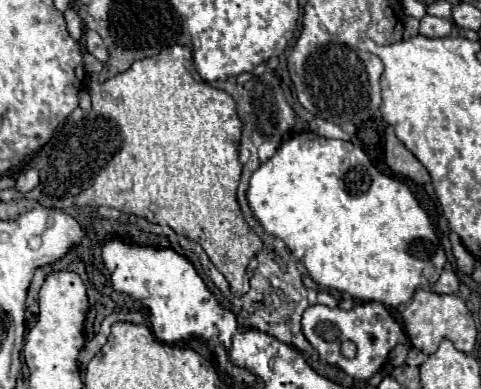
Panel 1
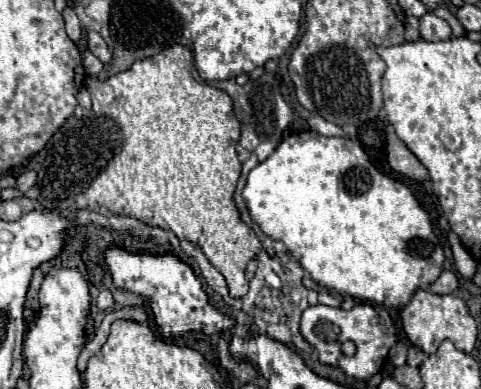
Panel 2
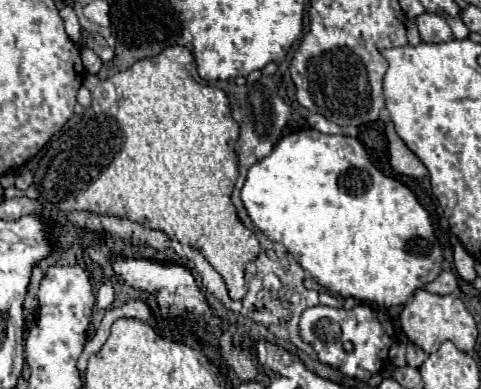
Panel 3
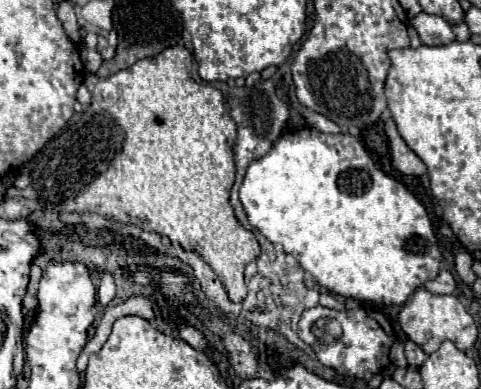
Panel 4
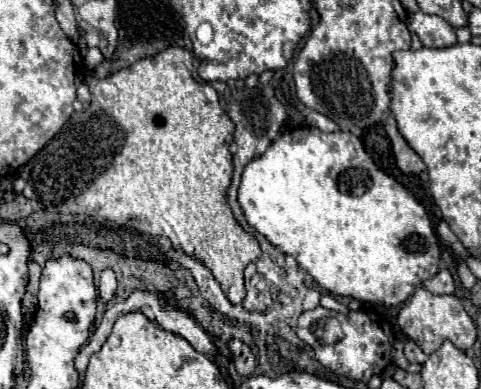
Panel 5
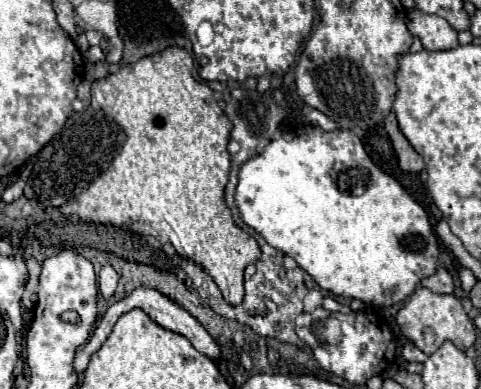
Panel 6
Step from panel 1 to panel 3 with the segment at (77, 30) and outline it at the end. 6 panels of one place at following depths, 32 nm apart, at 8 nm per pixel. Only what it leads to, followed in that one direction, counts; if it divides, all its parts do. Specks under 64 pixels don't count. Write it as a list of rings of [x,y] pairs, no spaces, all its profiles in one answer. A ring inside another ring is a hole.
[[[64,4],[60,8],[60,16],[64,20],[64,26],[66,26],[66,34],[70,36],[72,42],[78,42],[80,36],[82,36],[82,30],[80,30],[80,24],[78,24],[78,18],[76,18],[76,12],[72,10],[70,4]]]

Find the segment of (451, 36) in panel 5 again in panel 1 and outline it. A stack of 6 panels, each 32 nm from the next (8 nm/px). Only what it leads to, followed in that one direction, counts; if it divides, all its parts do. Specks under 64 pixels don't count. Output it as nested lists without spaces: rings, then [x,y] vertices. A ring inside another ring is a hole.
[[[426,14],[420,20],[420,34],[426,38],[444,38],[444,36],[452,34],[452,24],[444,18],[436,18],[436,16]]]

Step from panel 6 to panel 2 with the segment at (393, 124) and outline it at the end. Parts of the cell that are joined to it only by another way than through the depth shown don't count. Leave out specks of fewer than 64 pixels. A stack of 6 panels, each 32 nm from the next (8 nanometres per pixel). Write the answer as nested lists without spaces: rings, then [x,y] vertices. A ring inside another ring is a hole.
[[[390,124],[386,126],[386,150],[388,150],[388,164],[392,166],[394,172],[404,174],[418,182],[428,178],[428,170],[424,168],[424,164],[406,148],[406,144],[396,136]]]

